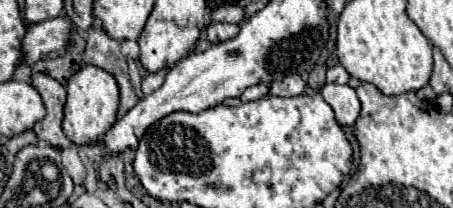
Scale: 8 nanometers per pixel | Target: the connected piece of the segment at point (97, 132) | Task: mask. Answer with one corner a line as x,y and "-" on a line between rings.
82,66
68,82
68,100
64,106
64,134
74,144
90,144
96,138
100,140
116,122
118,112
118,84
114,76
98,66

